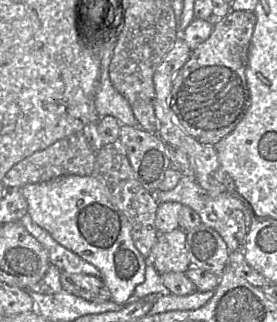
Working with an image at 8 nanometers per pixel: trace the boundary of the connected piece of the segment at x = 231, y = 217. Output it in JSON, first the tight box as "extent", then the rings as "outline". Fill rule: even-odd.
{"extent":[150,176,251,252],"outline":[[[181,176],[177,185],[169,191],[150,192],[155,201],[160,203],[178,202],[192,208],[198,213],[201,223],[215,229],[227,244],[230,252],[242,251],[247,235],[251,228],[250,213],[245,204],[229,192],[211,196],[196,181],[195,176]]]}

